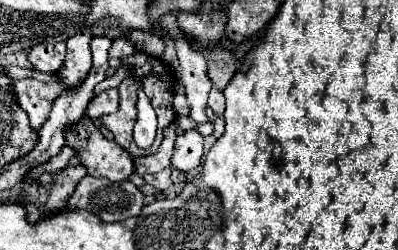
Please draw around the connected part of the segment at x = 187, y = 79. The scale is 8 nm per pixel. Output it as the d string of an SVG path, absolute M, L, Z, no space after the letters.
M176 42L176 52L180 66L176 70L176 78L186 86L186 100L190 108L190 117L197 123L209 122L206 117L206 104L210 92L210 80L206 76L206 58L200 52L194 52L188 42Z

